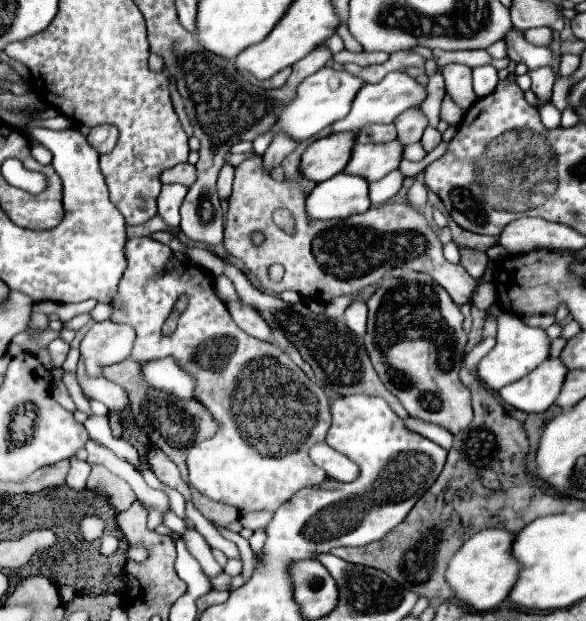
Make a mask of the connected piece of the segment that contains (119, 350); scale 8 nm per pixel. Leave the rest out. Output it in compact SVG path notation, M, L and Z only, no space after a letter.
M112 320L94 322L84 340L80 342L80 356L86 366L86 374L100 378L108 364L122 362L130 356L134 342L134 330L128 324L116 324Z

